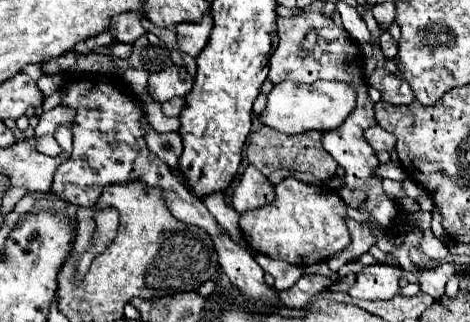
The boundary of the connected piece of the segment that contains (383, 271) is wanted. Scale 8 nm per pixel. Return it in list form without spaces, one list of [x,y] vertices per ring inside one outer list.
[[[375,263],[375,265],[363,267],[357,273],[357,281],[347,293],[357,299],[385,301],[399,293],[401,275],[403,275],[403,269],[399,269],[399,267]]]

